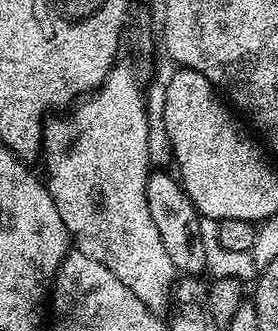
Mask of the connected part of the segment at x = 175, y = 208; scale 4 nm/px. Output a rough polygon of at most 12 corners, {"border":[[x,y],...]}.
{"border":[[153,170],[146,205],[177,272],[209,266],[202,216],[169,171]]}

